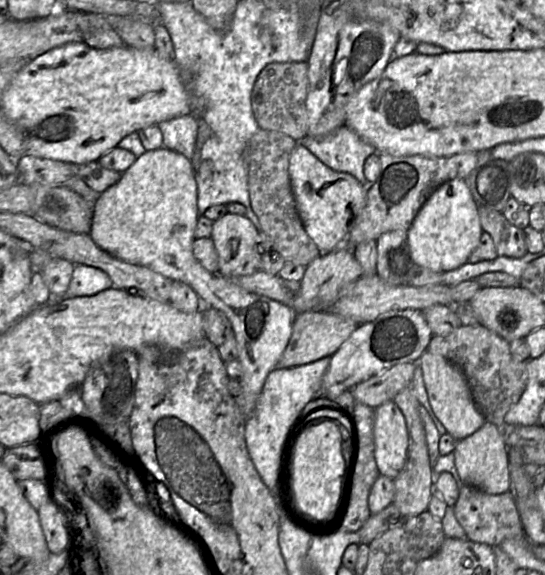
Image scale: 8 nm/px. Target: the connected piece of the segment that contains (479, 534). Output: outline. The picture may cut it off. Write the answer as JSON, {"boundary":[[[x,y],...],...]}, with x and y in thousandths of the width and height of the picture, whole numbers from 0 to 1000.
{"boundary":[[[850,843],[831,880],[833,896],[861,939],[916,950],[927,937],[961,937],[963,927],[947,877],[936,856],[895,859]]]}

